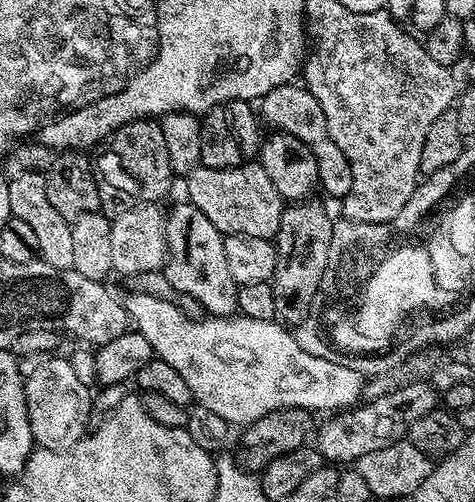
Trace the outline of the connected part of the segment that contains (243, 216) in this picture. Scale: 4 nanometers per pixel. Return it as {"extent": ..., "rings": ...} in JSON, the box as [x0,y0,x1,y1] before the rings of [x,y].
{"extent":[186,160,285,239],"rings":[[[258,160],[241,164],[237,168],[221,168],[214,170],[199,165],[196,170],[186,175],[186,197],[194,206],[201,208],[205,216],[213,223],[213,228],[220,230],[224,236],[240,234],[241,236],[257,236],[274,239],[279,231],[285,200],[273,188],[273,180],[261,168]]]}

